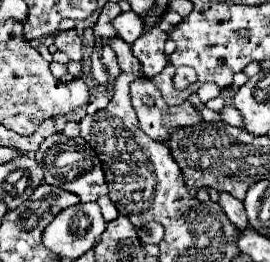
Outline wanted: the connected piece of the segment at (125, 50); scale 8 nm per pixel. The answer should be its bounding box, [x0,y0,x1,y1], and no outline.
[96,37,140,71]

